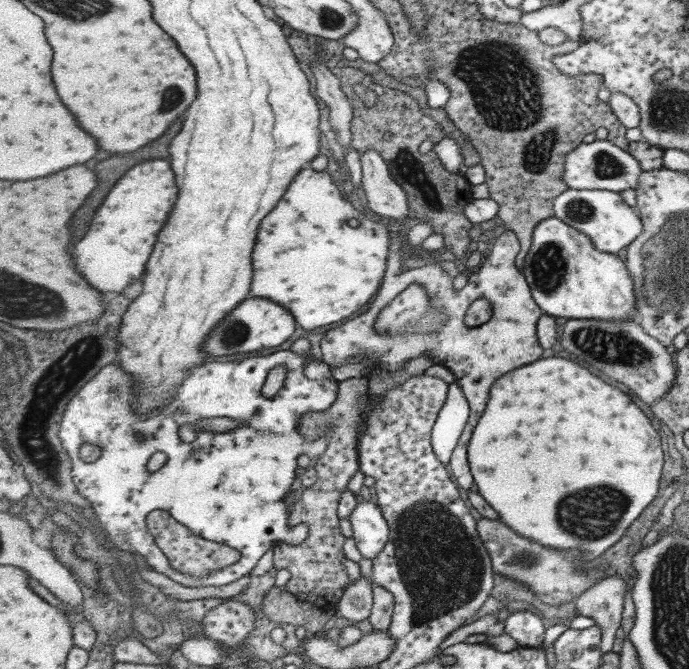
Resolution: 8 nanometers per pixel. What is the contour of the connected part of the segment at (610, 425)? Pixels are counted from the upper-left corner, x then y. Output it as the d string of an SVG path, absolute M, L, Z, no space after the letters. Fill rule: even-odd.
M553 356L553 358L543 358L539 362L533 362L531 366L513 370L513 372L505 374L493 386L487 414L483 416L483 422L479 422L479 430L475 430L475 434L473 434L469 458L471 458L471 470L475 474L479 492L483 492L485 500L501 514L500 519L505 520L515 532L552 549L572 551L579 548L582 552L582 559L593 563L595 560L602 559L607 550L617 545L626 536L627 529L657 500L662 489L662 476L666 461L661 439L659 432L653 428L651 420L645 416L645 412L635 402L631 402L625 392L607 384L605 380L601 380L591 370L583 368L577 362ZM593 488L597 490L597 496L589 496L593 492Z

